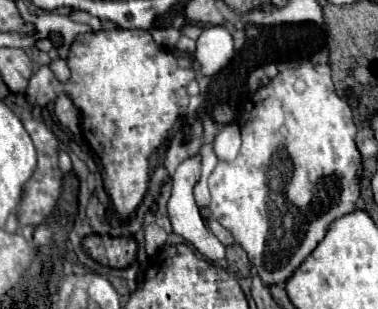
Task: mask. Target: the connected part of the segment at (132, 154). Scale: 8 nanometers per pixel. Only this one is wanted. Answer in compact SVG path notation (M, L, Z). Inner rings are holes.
M111 29L99 33L77 35L71 43L67 65L71 79L59 85L59 91L67 93L75 107L83 115L83 135L91 149L99 155L103 165L103 187L111 197L113 213L119 221L127 221L145 197L149 183L149 155L163 143L169 129L187 107L187 83L195 79L193 69L179 69L177 59L167 49L159 47L149 31L143 29Z

